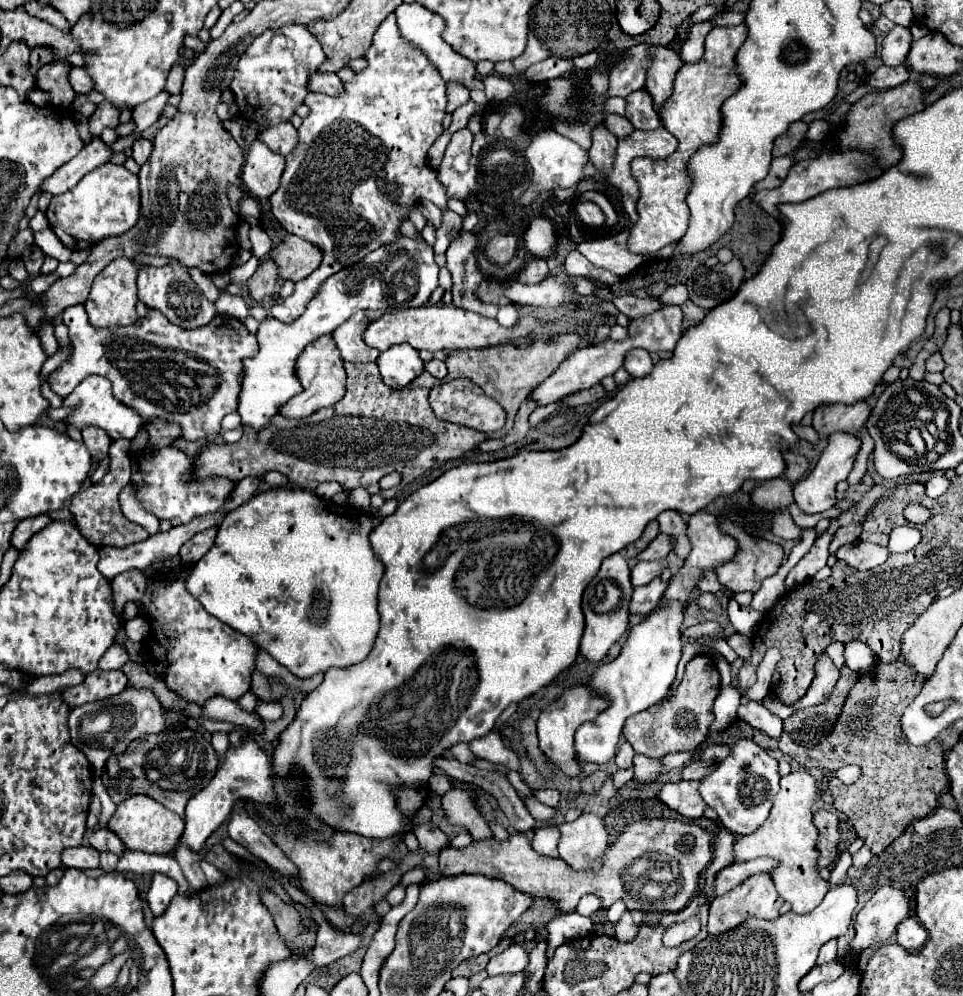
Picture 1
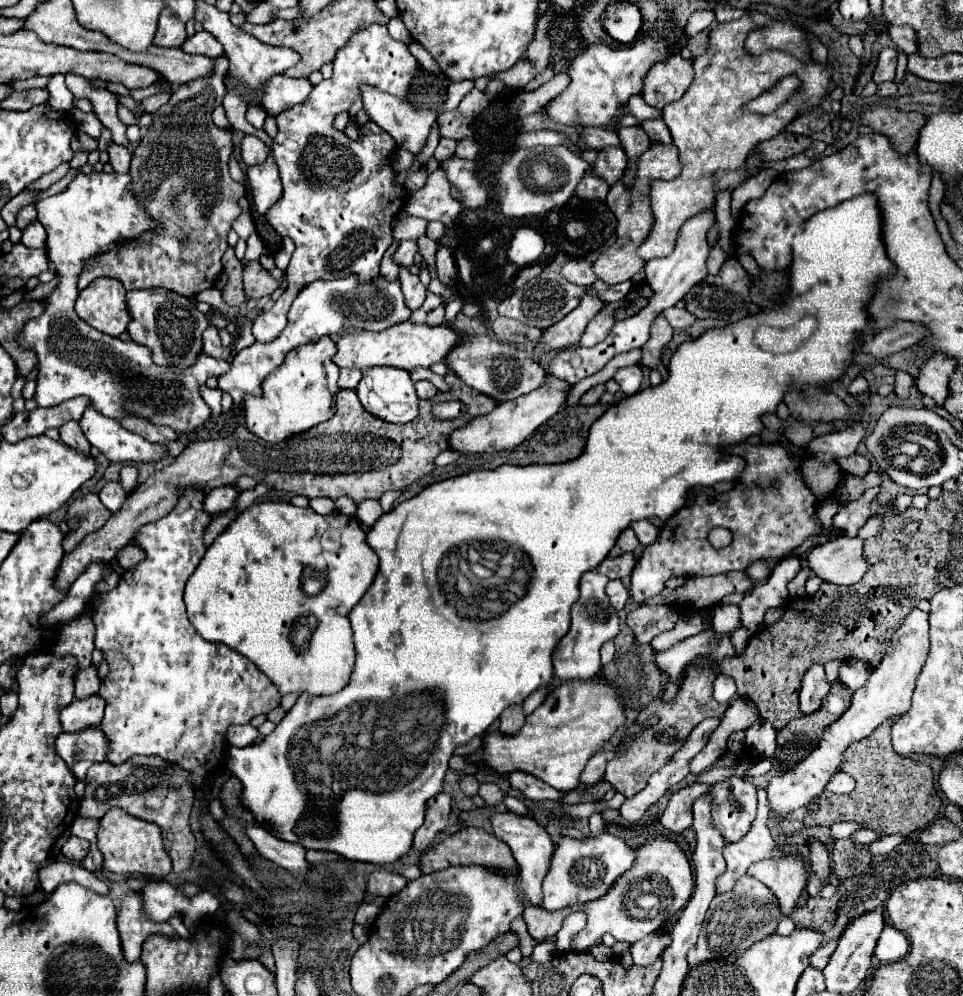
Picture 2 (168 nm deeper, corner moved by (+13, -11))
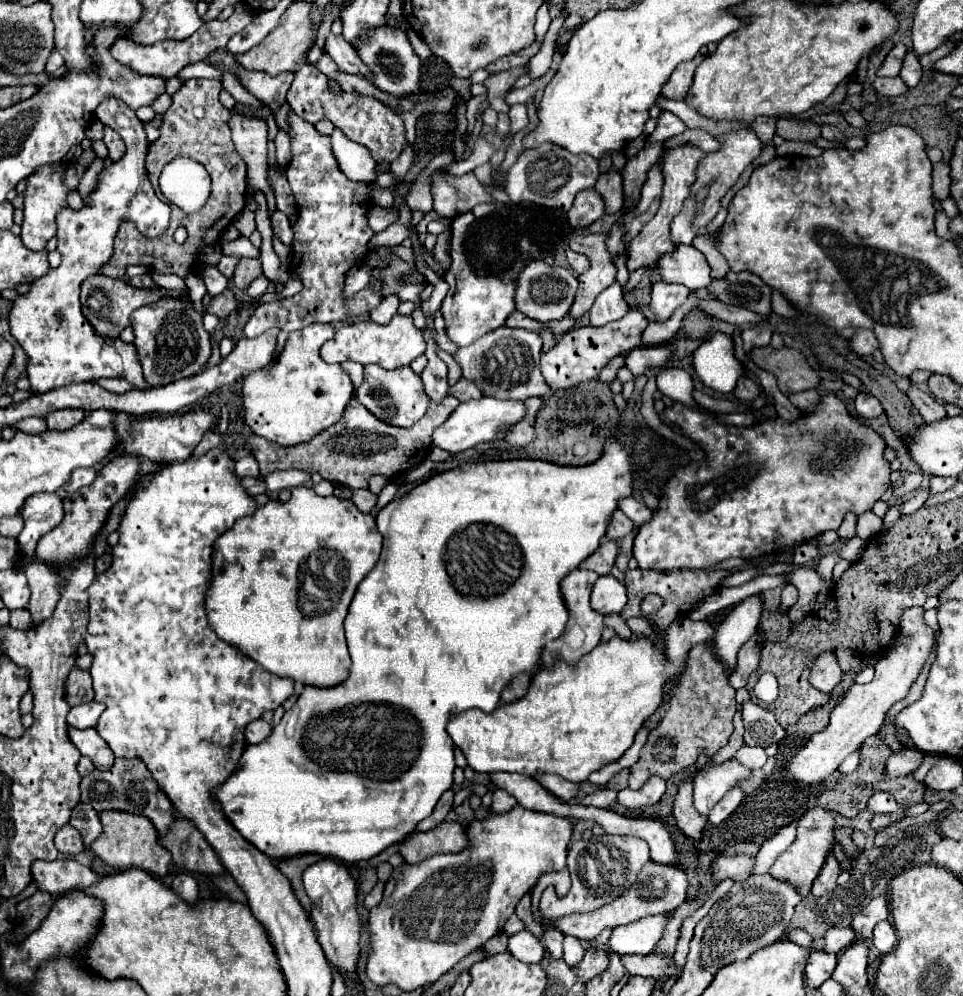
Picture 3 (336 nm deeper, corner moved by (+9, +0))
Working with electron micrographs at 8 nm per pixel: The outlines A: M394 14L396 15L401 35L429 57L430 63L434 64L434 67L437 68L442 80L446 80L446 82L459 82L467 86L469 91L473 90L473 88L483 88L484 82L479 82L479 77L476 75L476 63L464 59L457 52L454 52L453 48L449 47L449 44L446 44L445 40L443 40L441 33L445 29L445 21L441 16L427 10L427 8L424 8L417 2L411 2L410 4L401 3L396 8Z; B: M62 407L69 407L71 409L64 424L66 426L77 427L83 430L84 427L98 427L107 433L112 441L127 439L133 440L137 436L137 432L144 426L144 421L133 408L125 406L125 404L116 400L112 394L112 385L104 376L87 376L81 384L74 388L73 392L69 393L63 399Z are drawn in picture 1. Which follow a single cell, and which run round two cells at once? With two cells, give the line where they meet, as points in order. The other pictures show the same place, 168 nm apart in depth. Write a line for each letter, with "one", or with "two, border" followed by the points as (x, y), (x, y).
A: one
B: one

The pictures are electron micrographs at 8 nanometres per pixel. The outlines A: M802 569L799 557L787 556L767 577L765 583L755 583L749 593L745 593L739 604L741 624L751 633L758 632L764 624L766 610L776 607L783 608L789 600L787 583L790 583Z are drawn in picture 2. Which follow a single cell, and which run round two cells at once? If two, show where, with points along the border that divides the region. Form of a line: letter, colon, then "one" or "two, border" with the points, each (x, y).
A: one

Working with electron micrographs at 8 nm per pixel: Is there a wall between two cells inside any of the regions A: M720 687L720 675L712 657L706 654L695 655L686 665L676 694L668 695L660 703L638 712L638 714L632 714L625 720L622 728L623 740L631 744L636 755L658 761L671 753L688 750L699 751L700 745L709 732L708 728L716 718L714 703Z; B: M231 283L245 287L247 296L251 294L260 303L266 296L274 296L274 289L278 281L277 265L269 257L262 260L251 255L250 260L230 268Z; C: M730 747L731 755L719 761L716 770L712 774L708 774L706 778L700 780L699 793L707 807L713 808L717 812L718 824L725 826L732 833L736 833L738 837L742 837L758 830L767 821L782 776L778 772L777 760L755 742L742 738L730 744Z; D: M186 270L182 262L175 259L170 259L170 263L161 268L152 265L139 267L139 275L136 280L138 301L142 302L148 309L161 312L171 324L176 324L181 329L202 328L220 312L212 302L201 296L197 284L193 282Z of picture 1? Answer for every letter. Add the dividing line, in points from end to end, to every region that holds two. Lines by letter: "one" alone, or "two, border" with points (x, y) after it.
A: one
B: two, border (261, 260), (248, 278), (245, 286)
C: one
D: one

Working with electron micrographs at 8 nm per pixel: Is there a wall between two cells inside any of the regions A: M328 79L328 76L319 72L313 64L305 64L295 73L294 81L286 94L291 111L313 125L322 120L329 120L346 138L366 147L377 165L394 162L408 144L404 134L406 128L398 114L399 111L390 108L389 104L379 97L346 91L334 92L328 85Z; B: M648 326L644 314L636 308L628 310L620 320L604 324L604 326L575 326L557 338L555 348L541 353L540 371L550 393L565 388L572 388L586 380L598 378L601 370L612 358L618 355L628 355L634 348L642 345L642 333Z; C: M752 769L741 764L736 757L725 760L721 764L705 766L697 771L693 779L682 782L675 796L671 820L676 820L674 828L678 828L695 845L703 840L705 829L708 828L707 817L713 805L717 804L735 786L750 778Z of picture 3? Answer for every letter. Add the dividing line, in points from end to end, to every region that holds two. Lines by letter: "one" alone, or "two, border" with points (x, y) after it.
A: one
B: one
C: two, border (693, 779), (693, 805), (700, 814), (706, 817)

